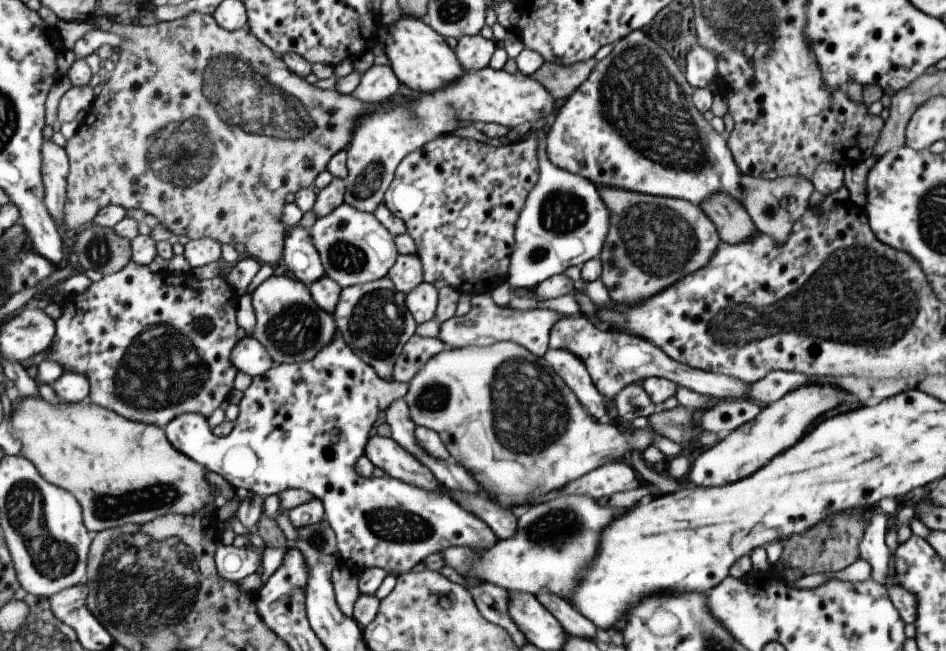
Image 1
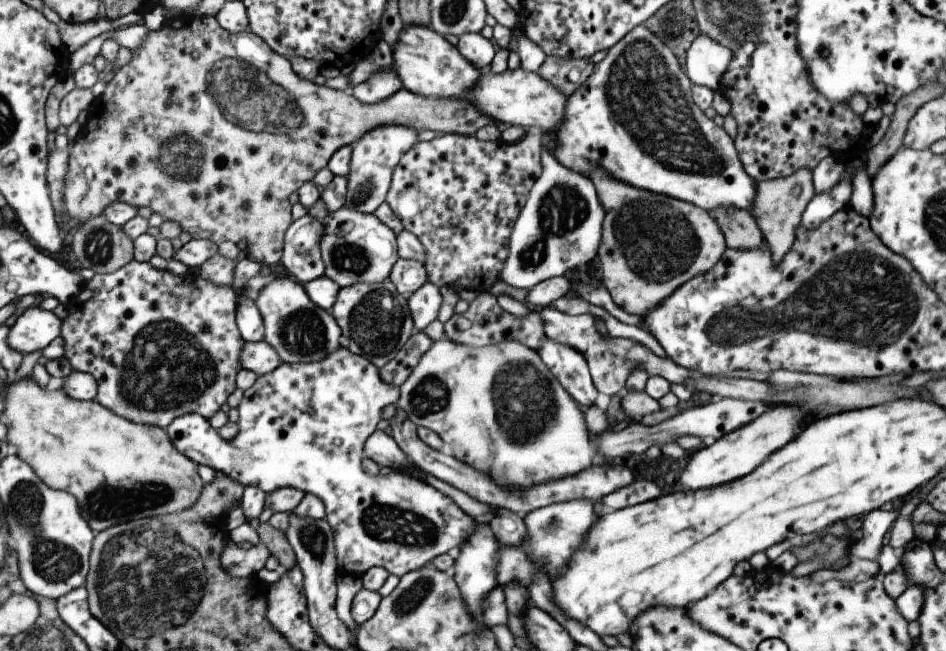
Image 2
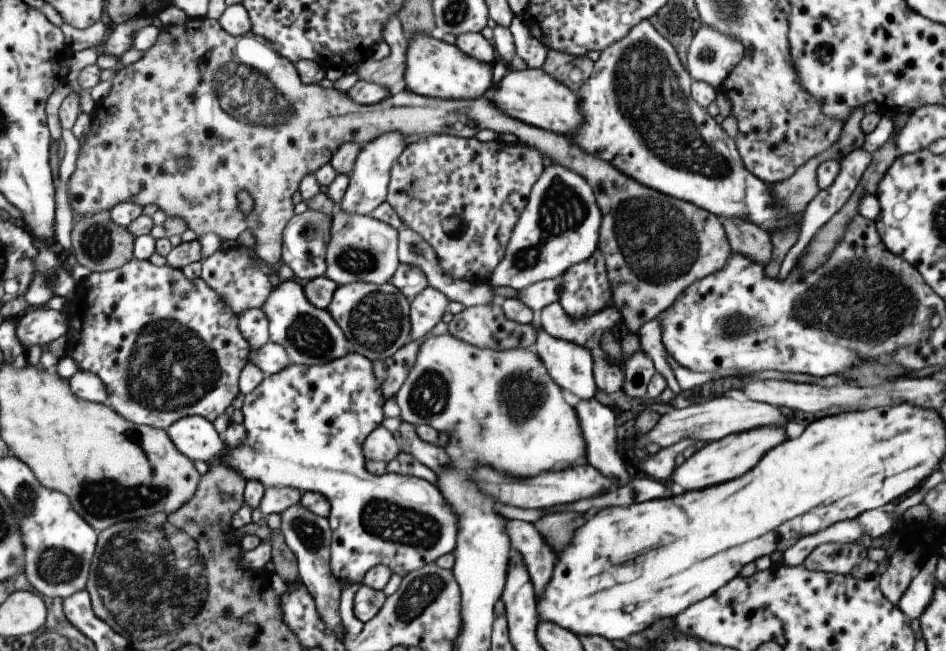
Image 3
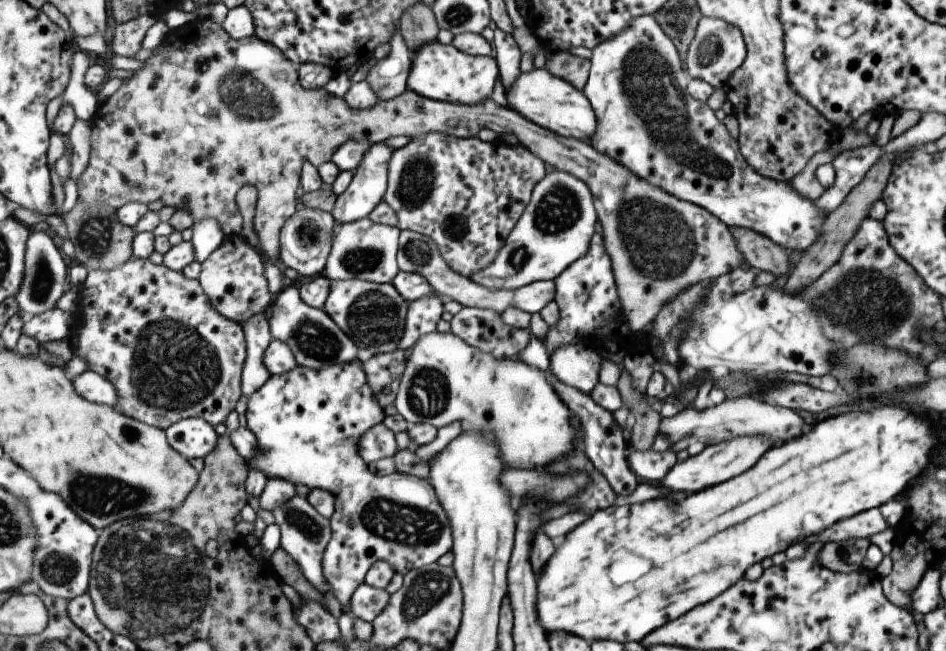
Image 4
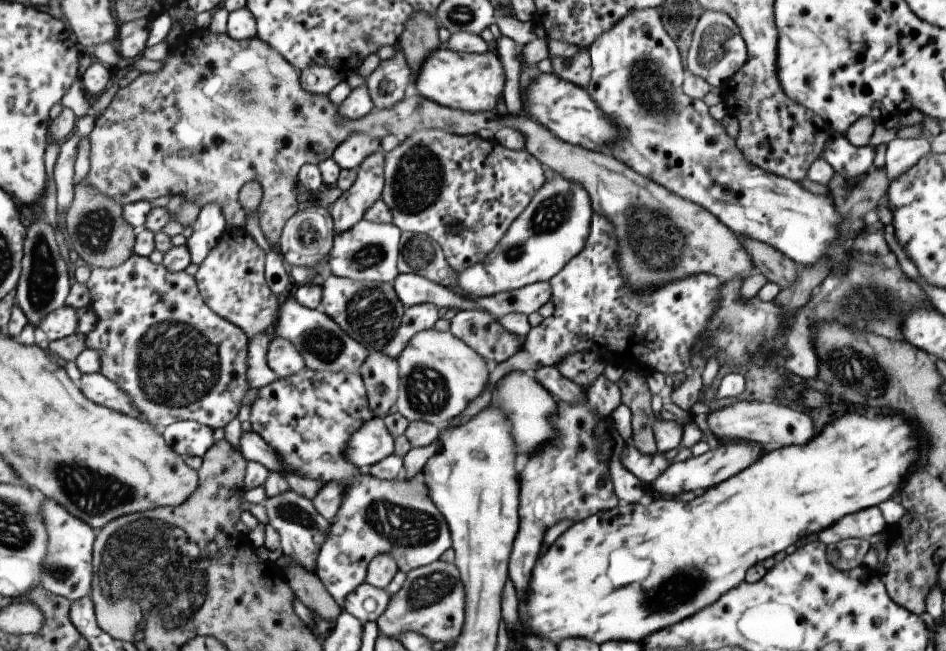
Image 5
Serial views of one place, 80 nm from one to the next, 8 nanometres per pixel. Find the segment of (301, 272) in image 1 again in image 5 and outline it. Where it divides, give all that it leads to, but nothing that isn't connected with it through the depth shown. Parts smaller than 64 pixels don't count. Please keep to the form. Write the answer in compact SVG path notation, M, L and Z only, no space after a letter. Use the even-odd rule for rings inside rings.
M309 205L303 210L295 211L282 226L277 249L282 259L292 267L313 268L327 258L332 247L334 233L332 218L329 212L317 205Z

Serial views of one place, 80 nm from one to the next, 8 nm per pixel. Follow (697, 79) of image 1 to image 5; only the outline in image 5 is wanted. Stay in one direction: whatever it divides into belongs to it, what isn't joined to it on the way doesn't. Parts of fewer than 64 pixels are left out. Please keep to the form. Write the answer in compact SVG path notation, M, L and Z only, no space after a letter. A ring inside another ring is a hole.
M703 11L696 20L688 50L682 55L688 74L702 78L710 86L722 86L746 59L746 46L737 25L725 13Z

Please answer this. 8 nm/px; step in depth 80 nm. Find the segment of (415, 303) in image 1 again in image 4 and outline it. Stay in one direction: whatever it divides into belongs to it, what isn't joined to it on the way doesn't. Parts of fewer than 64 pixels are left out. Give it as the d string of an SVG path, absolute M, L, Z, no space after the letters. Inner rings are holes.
M431 294L428 298L423 298L411 302L407 306L405 314L405 324L403 324L403 334L397 342L397 350L406 350L420 336L435 330L436 322L442 316L443 298Z

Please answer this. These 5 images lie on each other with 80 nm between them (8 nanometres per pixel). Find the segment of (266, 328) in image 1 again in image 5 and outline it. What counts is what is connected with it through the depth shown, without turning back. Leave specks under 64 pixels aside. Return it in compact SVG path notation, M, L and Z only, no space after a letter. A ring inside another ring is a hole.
M287 297L283 303L279 303L271 335L292 343L302 356L304 366L312 371L353 372L358 370L367 356L367 348L341 331L326 314L301 306L293 297Z

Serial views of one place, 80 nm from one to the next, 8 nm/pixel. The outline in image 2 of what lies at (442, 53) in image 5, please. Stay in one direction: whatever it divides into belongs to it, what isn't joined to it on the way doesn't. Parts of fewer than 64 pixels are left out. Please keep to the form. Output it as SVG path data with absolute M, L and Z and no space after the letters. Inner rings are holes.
M404 26L397 34L397 42L393 46L392 62L395 62L395 75L402 89L430 98L451 98L467 95L475 86L481 71L477 66L469 64L456 46L449 45L445 38L426 26Z

